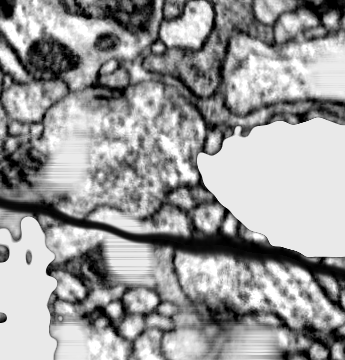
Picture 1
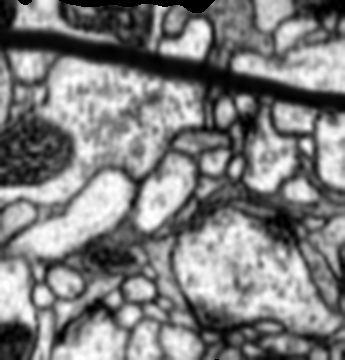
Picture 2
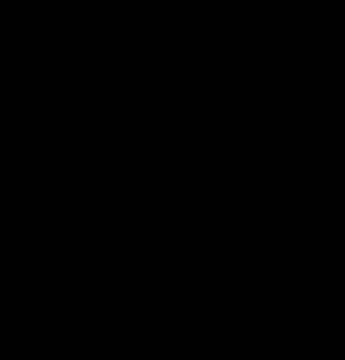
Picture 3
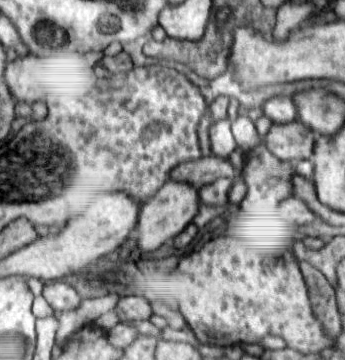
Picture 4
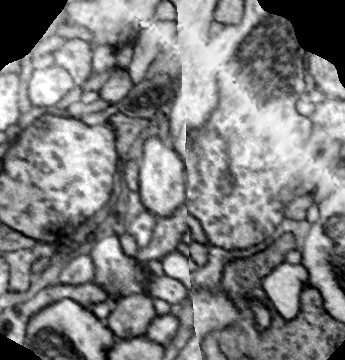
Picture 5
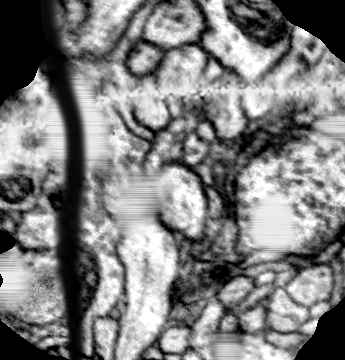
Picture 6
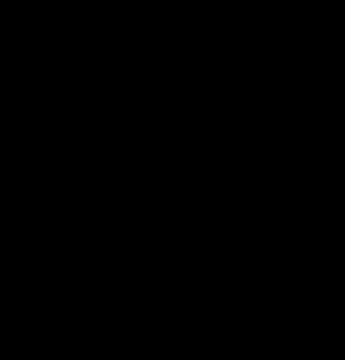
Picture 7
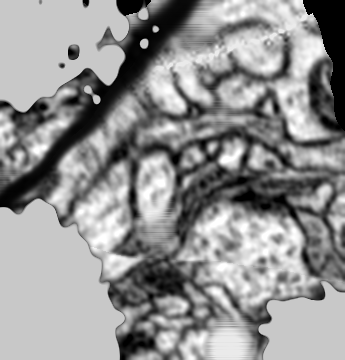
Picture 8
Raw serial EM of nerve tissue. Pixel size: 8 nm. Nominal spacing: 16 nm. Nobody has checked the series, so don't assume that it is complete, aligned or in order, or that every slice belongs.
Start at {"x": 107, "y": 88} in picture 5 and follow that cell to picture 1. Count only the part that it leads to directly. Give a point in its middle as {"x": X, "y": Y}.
{"x": 137, "y": 300}

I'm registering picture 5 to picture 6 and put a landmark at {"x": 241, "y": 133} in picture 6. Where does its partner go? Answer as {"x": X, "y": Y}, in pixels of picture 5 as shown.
{"x": 98, "y": 241}

